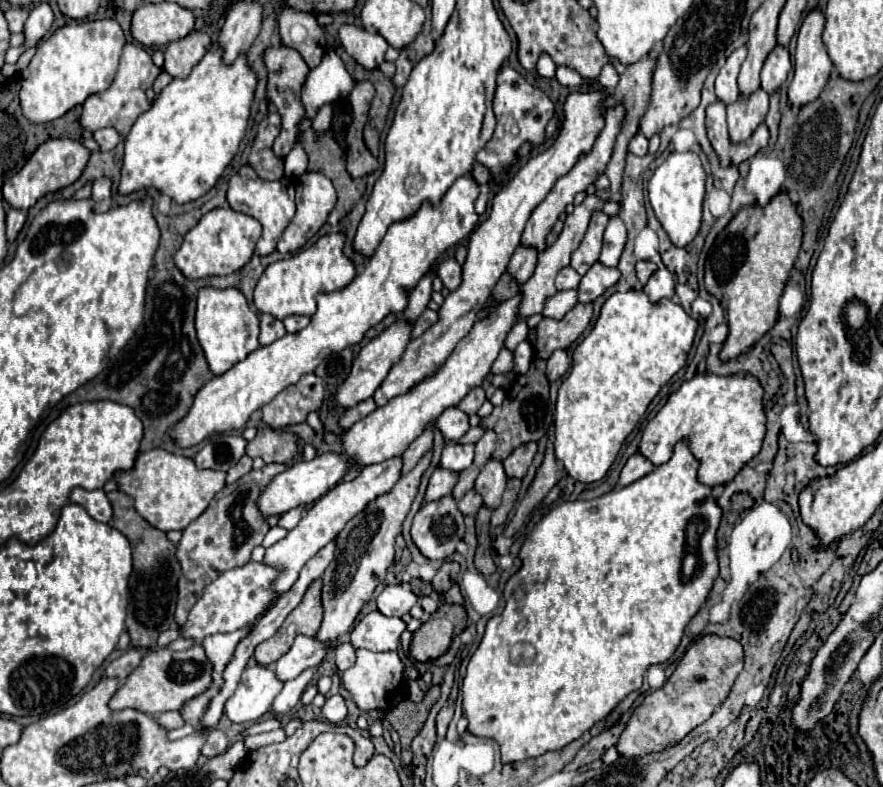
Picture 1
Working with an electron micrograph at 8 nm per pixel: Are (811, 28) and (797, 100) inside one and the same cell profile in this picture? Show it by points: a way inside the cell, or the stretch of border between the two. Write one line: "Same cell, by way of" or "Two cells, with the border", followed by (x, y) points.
Same cell, by way of (812, 62), (798, 98)

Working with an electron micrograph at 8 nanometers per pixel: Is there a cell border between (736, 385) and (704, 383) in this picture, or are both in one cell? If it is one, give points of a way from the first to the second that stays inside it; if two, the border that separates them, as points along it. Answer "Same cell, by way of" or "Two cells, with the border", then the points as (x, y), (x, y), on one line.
Same cell, by way of (718, 394)

